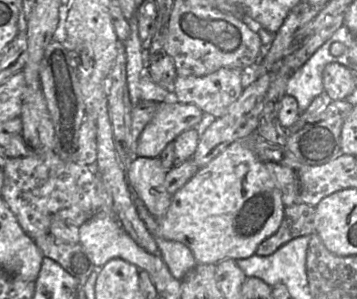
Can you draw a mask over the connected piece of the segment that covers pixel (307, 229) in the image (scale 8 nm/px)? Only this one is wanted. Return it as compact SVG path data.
M295 203L286 206L279 229L261 242L256 255L268 256L290 240L315 233L315 207L306 203Z

